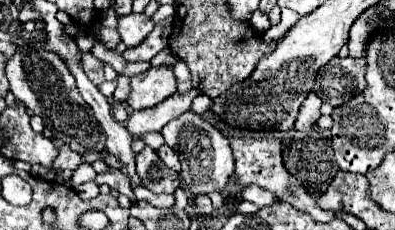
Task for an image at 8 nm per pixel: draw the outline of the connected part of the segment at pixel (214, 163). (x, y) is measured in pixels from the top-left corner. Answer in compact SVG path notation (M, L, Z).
M191 111L175 119L175 123L169 123L167 127L163 127L161 133L165 137L165 143L179 153L179 159L183 165L181 177L185 181L187 191L191 191L193 195L209 195L211 191L223 193L235 169L235 159L229 147L229 139L225 135L221 135L213 125L209 125L207 121L203 121L199 115Z

